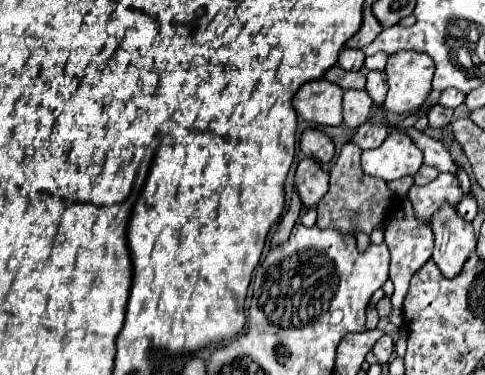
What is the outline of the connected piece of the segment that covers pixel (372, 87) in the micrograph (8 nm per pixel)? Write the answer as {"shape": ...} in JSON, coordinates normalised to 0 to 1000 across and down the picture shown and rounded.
{"shape":[[[763,189],[763,195],[759,195],[755,243],[759,243],[763,264],[771,269],[771,280],[788,280],[788,275],[792,275],[792,259],[796,259],[796,243],[800,243],[796,195],[784,195],[784,189]]]}

